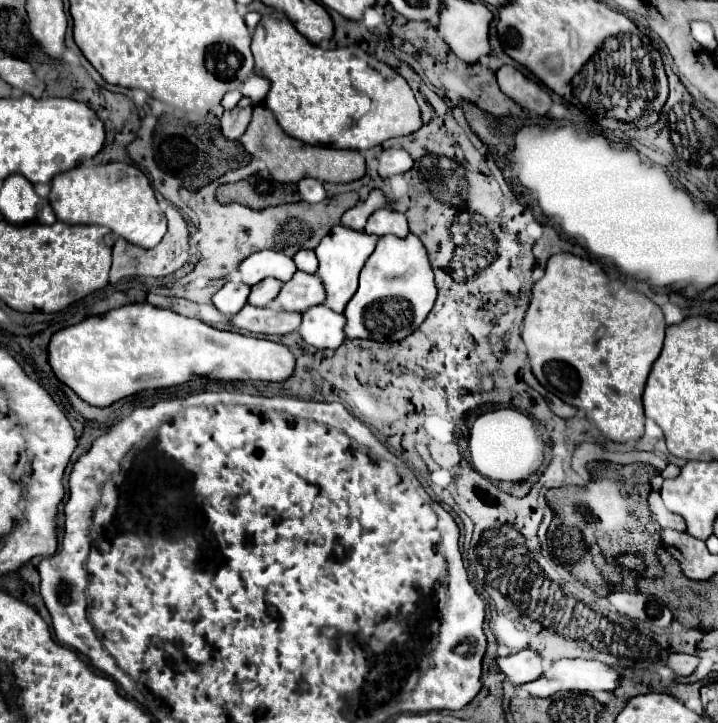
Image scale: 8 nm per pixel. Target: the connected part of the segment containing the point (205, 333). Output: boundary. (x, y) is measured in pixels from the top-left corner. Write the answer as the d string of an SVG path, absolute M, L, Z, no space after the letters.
M132 303L132 305L124 305L120 309L112 309L104 315L94 315L94 317L88 317L84 319L82 323L78 325L70 325L66 329L60 329L52 335L50 339L50 347L48 347L48 363L52 365L56 377L66 383L78 397L82 397L86 403L94 405L94 407L108 407L112 405L114 401L122 399L122 397L128 397L128 395L134 395L134 393L140 393L140 391L146 391L146 389L164 389L164 387L174 387L174 385L180 385L180 383L186 383L190 381L192 377L214 377L214 379L224 379L224 381L246 381L246 379L252 379L252 381L284 381L292 375L294 371L294 355L280 343L274 343L274 341L268 341L268 339L256 339L256 337L246 337L246 335L240 335L240 333L234 333L234 331L220 331L220 329L214 329L198 319L188 319L188 317L182 317L170 309L158 309L150 303Z

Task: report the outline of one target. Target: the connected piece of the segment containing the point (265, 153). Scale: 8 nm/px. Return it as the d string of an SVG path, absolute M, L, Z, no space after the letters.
M256 105L252 113L252 121L246 133L240 137L244 149L266 163L270 175L278 183L298 183L304 177L312 177L328 183L350 183L362 179L366 173L366 163L360 151L336 151L332 147L310 147L294 137L288 137L280 125L276 125L276 117L264 105Z

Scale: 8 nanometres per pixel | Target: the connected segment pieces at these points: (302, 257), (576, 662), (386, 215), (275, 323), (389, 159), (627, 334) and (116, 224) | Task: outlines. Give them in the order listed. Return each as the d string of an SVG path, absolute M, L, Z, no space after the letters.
M298 251L298 253L294 255L294 261L296 261L296 269L298 269L298 271L316 273L316 269L318 269L318 261L316 261L314 251Z
M560 659L540 679L524 689L536 697L550 697L556 691L612 691L620 681L622 667L610 667L592 659Z
M378 209L368 217L366 231L370 235L382 237L382 235L396 235L396 237L406 237L408 231L408 221L402 213L390 211L390 209Z
M244 305L240 313L236 313L228 323L236 329L264 335L286 335L300 327L300 313L286 313L272 307L252 307Z
M394 147L382 151L382 155L380 155L378 161L380 161L380 165L378 165L378 175L380 175L382 179L392 177L392 175L398 175L398 173L406 173L406 171L410 171L412 165L414 165L412 157L410 157L404 149L394 149Z
M556 253L548 261L544 277L532 287L522 339L528 349L532 373L544 389L562 401L584 409L586 419L590 419L610 441L628 443L638 441L644 435L642 391L648 373L662 351L664 331L664 315L648 297L630 291L624 285L610 283L602 267L590 259L582 259L572 253Z
M104 163L104 165L96 165L96 167L74 167L66 173L60 173L52 179L52 191L50 191L48 199L50 199L50 205L60 221L72 223L72 225L104 225L118 237L130 241L132 245L140 245L144 249L152 249L154 245L158 245L166 233L166 217L154 197L148 177L138 167L128 165L128 163Z

